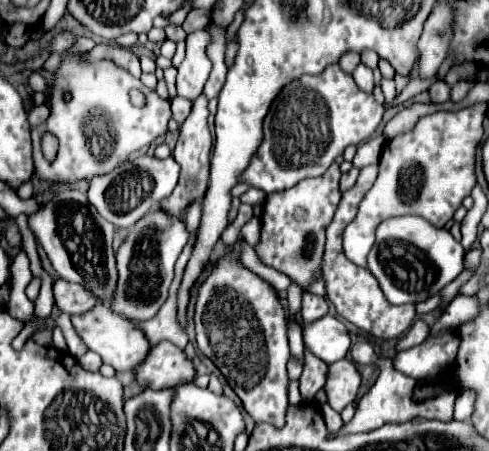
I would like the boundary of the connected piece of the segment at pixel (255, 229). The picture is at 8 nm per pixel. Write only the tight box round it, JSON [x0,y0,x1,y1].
[241,218,261,248]

